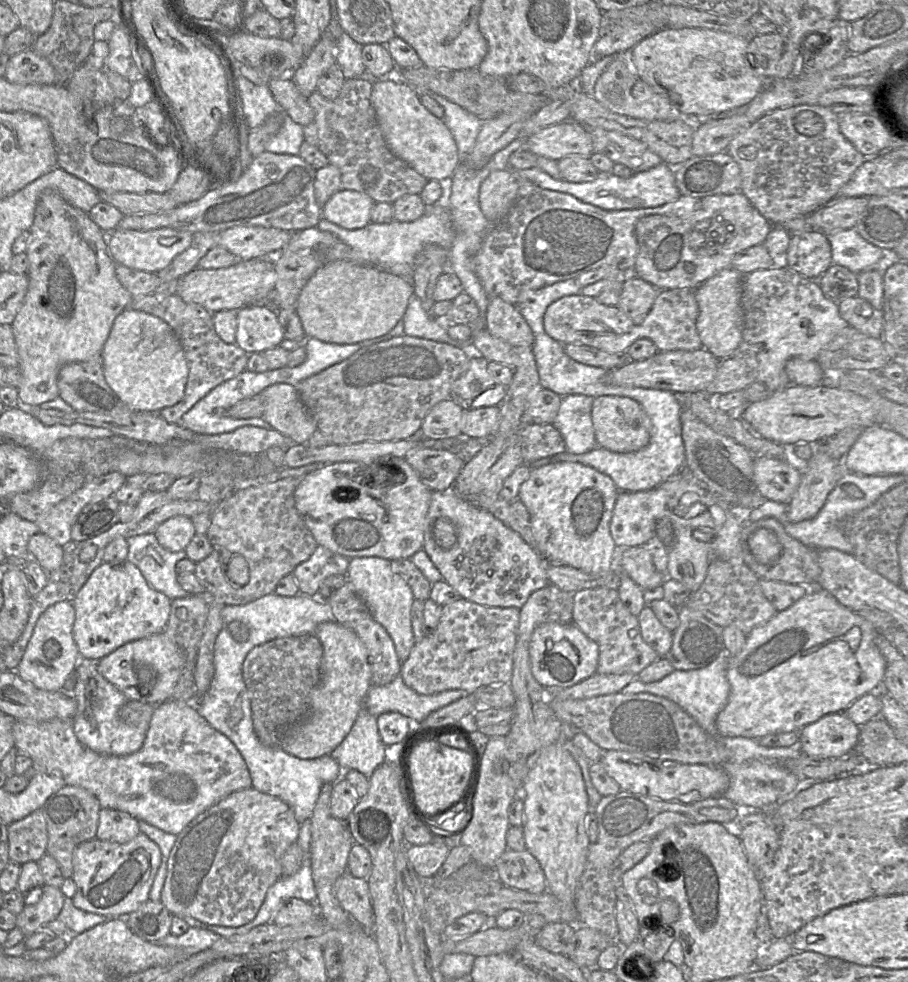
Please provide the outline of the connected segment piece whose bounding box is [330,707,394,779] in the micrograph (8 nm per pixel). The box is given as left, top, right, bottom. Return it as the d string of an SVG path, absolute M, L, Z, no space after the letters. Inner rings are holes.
M362 707L350 732L330 756L343 771L358 770L370 779L380 765L394 757L393 750L383 743L377 718Z

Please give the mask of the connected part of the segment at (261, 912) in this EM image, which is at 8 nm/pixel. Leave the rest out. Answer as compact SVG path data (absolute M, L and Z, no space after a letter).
M307 820L300 824L299 835L296 843L302 850L303 859L300 868L298 871L291 876L281 876L273 885L269 887L267 890L265 899L259 908L256 916L245 925L238 927L229 927L229 926L220 926L220 925L211 925L201 921L196 920L191 916L183 917L183 919L187 922L190 927L198 927L201 929L210 930L221 937L229 937L233 935L240 935L247 933L252 928L266 924L268 922L273 921L273 917L277 912L280 903L289 899L289 898L299 898L306 902L316 903L317 892L314 885L314 880L312 876L312 866L311 866L311 858L310 858L310 845L311 845L311 821Z

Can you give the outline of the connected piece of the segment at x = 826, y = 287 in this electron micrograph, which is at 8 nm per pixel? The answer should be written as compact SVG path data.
M834 263L822 275L819 287L825 297L837 305L844 299L858 296L856 274Z

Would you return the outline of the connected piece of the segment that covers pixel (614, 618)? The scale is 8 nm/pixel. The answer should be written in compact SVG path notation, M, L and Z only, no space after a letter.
M610 588L583 589L573 593L572 622L599 647L596 673L638 675L655 662L659 655L642 638L639 620L622 603L618 590Z

